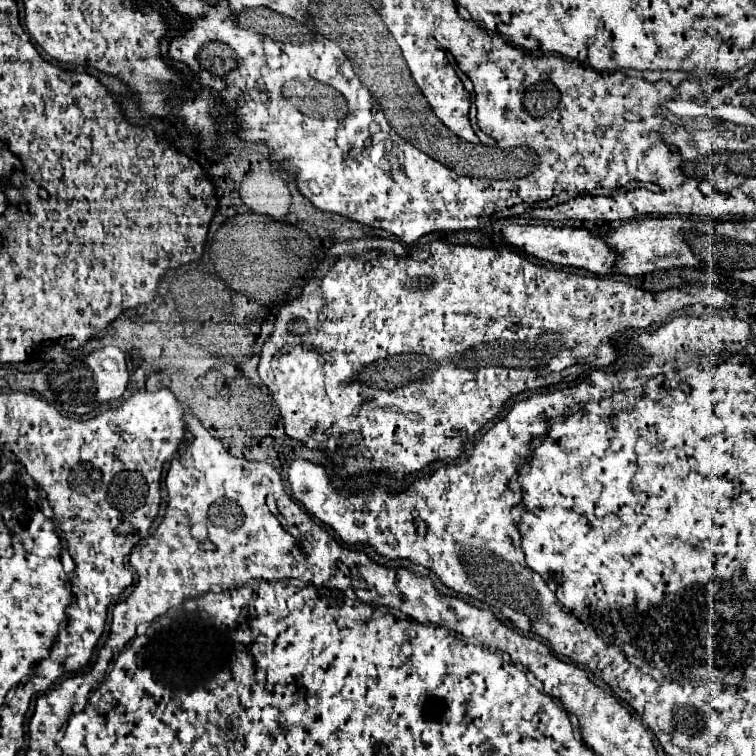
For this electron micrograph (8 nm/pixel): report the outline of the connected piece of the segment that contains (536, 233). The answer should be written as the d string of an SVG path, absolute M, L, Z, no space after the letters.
M508 225L502 233L502 239L528 255L534 255L542 261L550 261L556 265L570 265L582 267L596 275L612 275L612 263L616 257L612 255L612 247L600 239L598 233L590 233L584 227L544 227L544 225Z

